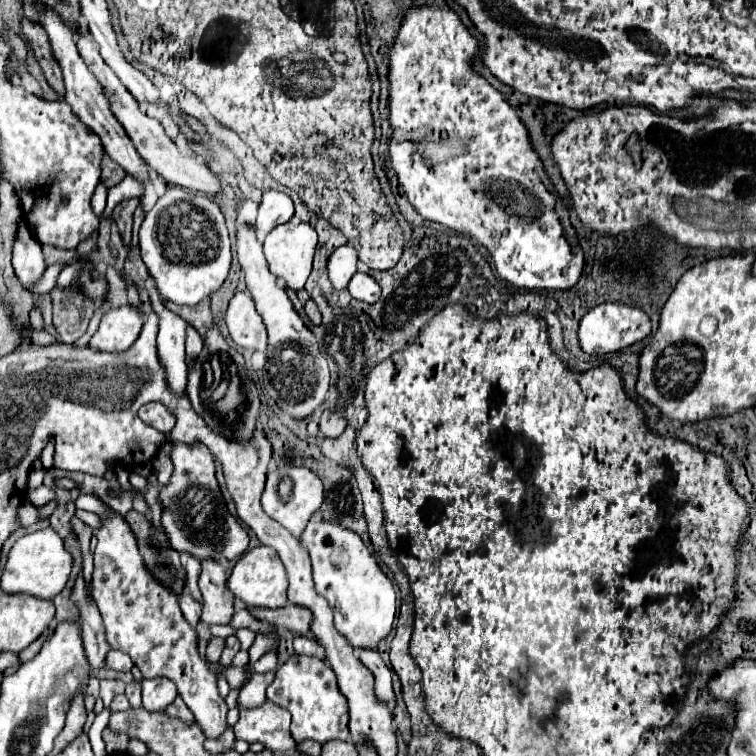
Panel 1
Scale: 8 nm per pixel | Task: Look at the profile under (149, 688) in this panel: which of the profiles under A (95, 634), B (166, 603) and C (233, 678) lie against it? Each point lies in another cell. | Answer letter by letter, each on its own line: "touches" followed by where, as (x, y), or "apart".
A: apart
B: touches (165, 677)
C: apart

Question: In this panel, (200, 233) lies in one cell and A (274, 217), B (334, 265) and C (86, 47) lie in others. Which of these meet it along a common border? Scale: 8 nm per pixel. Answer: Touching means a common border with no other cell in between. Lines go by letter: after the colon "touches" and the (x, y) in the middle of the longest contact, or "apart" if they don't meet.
A: apart
B: apart
C: touches (191, 191)

